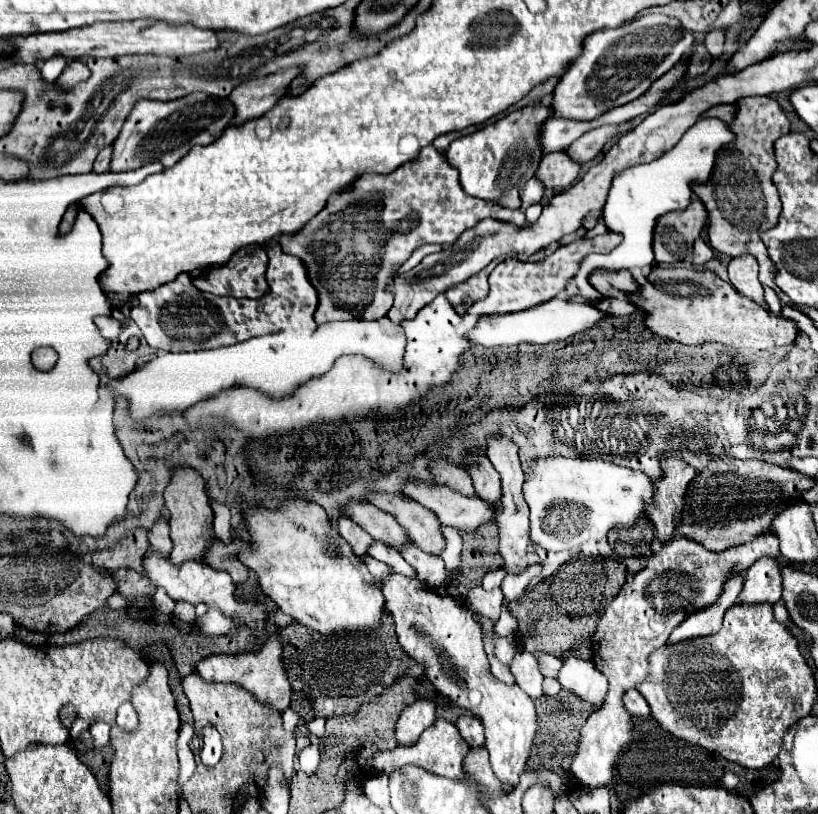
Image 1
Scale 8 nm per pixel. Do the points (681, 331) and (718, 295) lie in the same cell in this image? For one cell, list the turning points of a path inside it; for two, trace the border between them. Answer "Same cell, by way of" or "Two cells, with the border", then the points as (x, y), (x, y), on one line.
Same cell, by way of (698, 315)

